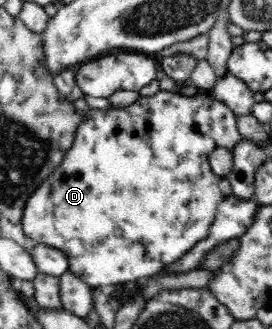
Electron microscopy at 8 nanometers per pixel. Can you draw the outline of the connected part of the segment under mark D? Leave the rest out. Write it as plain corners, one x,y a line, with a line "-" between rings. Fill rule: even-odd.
159,91
159,94
152,97
141,96
135,103
126,107
110,109
88,107
82,113
83,121
79,123
79,129
74,133
74,142
66,151
65,159
52,171
52,174
44,179
35,193
27,199
19,224
23,233
31,241
62,251
68,261
68,271
75,275
79,281
85,283
92,290
107,291
108,288
115,285
127,284
131,281
135,282
139,278
156,275
159,270
177,261
198,241
208,236
218,205
224,199
224,195
219,189
219,178
209,166
207,155
216,147
233,148
242,138
242,135
237,128
238,119
235,113
231,112
229,107
221,101
210,96
207,97
207,95
191,97
179,93

